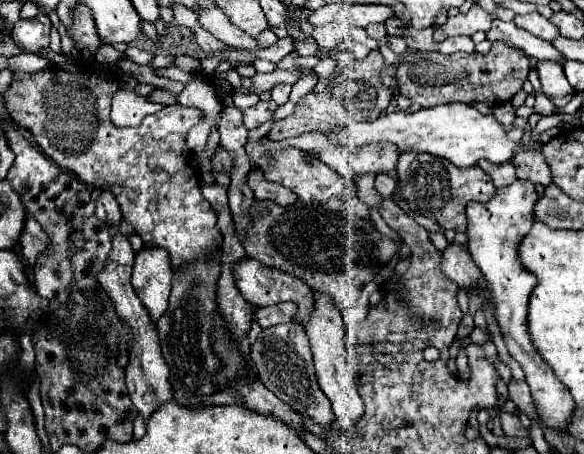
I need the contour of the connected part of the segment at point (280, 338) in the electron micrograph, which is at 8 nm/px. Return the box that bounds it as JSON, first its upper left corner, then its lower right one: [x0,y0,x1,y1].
[251,323,335,425]

